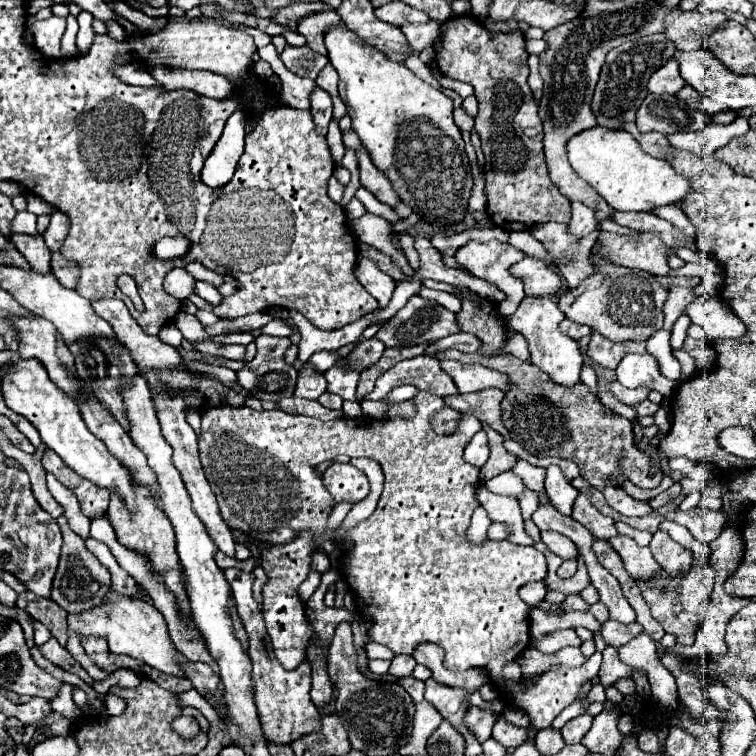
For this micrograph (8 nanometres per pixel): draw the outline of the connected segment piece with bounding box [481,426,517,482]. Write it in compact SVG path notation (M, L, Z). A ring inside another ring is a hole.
M483 426L483 430L485 430L487 436L489 436L491 456L489 456L489 460L485 462L485 466L481 468L481 482L493 478L495 474L501 474L501 472L505 472L505 470L511 470L513 464L515 464L515 460L517 460L511 452L505 450L505 446L503 446L503 436L501 436L501 434L497 434L495 430L491 430L491 428L487 428L487 426Z

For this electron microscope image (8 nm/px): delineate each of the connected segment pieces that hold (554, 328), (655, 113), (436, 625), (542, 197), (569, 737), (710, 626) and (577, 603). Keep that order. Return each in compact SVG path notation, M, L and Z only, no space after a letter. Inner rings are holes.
M551 296L525 298L525 302L519 304L517 312L513 316L509 316L507 326L511 330L521 332L527 338L531 364L539 366L545 374L549 374L549 378L555 384L575 386L575 384L581 382L579 374L581 374L581 368L583 368L583 356L579 352L579 344L575 340L571 340L569 336L563 336L559 332L559 324L561 324L563 318L565 318L563 312L557 308L557 302Z
M649 94L641 108L637 110L637 128L641 132L661 132L665 136L683 130L703 130L707 124L707 114L689 108L683 100L675 96L665 96L657 100Z
M419 392L413 400L417 404L417 416L413 420L337 418L323 422L309 416L287 414L283 410L257 412L251 408L211 408L201 412L201 466L213 494L217 496L221 516L229 528L235 528L265 544L285 544L293 540L301 528L309 528L317 536L317 548L321 548L327 516L335 504L317 476L317 464L339 454L377 460L385 472L385 488L377 510L367 520L349 530L353 548L347 552L343 562L343 574L357 594L361 612L367 618L373 618L369 628L371 640L387 646L393 654L401 654L401 650L415 650L415 646L421 642L433 642L445 650L445 668L485 668L489 670L491 680L503 690L507 700L527 712L533 728L547 728L565 706L573 704L581 684L597 676L601 652L595 652L579 668L549 670L541 674L535 684L505 680L501 676L501 668L515 660L525 650L525 646L529 646L529 606L517 596L517 592L527 582L545 578L547 562L545 556L533 546L517 546L495 540L485 540L483 544L467 542L465 532L469 528L473 510L479 506L475 498L475 490L479 486L479 468L463 460L463 448L469 444L473 434L481 430L481 424L475 416L463 414L457 434L437 436L429 424L429 418L445 406L443 398L437 398L429 392Z
M453 16L441 26L441 50L435 54L439 70L461 82L469 82L475 88L475 96L479 100L479 114L475 116L475 132L481 136L481 148L485 152L485 196L487 196L487 214L495 226L513 232L513 230L529 230L535 224L543 222L563 222L569 224L571 202L561 196L555 184L549 178L545 156L543 156L543 128L537 116L537 102L527 86L529 66L527 66L527 50L523 32L489 32L479 20L473 16Z
M583 714L573 720L569 720L563 728L561 728L561 734L565 738L567 744L575 744L575 742L581 742L581 739L591 727L593 717L589 714Z
M719 592L713 594L711 598L711 608L709 614L701 626L701 630L697 632L697 640L693 646L673 646L673 652L683 654L685 658L695 658L695 656L705 656L705 654L719 654L725 656L727 652L727 644L725 644L725 628L731 620L731 616L727 616L727 608L735 608L733 602L739 602L735 598L731 598L729 594L721 594Z
M575 594L575 596L567 596L567 598L565 598L565 602L555 610L555 614L563 614L563 612L571 612L571 610L587 612L587 610L589 610L589 606L581 600L581 596L579 596L579 594Z

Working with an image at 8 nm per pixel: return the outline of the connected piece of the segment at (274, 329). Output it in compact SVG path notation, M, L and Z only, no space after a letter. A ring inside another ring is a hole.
M273 318L269 324L265 324L265 326L261 328L261 332L263 332L263 334L269 334L269 336L287 336L287 326L275 324L275 322L285 322L285 320Z

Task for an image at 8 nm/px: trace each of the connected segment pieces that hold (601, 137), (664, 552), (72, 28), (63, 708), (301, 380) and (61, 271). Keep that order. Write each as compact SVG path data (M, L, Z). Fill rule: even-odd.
M593 126L569 140L567 154L577 176L585 178L587 184L619 212L651 212L657 206L675 204L691 192L691 182L687 178L677 174L669 162L645 154L637 140L625 130Z
M657 530L653 534L653 540L649 542L649 548L653 552L653 558L661 564L665 572L669 572L669 576L679 576L689 572L691 556L693 556L691 550L673 542L665 532Z
M72 15L66 18L66 30L61 40L61 53L65 58L71 58L77 54L76 35L79 26Z
M63 683L59 690L59 694L53 698L53 700L49 700L49 704L53 704L53 710L68 719L73 721L81 718L84 713L79 709L78 706L73 701L72 698L73 686L67 683Z
M305 362L303 368L299 370L295 396L297 396L297 398L317 400L325 390L327 390L327 380L325 380L325 376L323 376L311 362Z
M53 252L51 258L51 272L57 276L57 280L65 288L75 288L79 280L79 268L73 260L65 260L65 256L59 256L61 252Z

